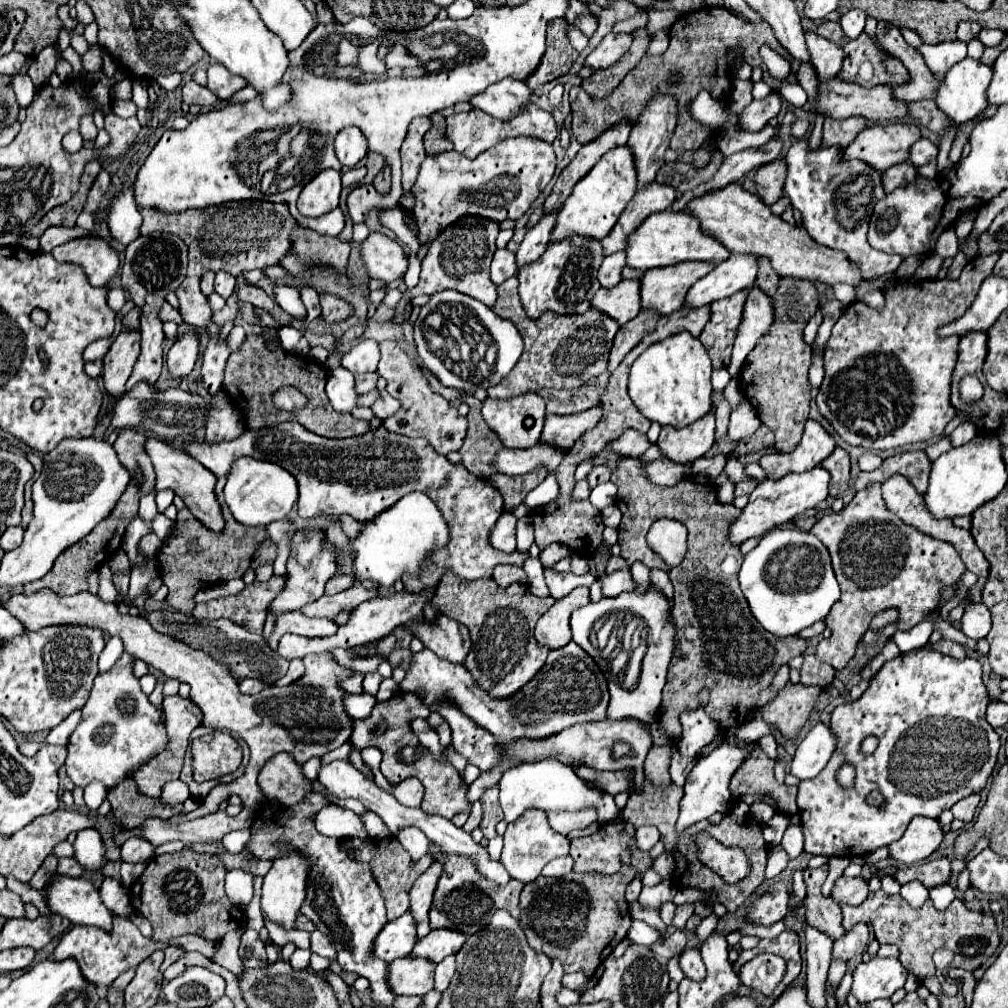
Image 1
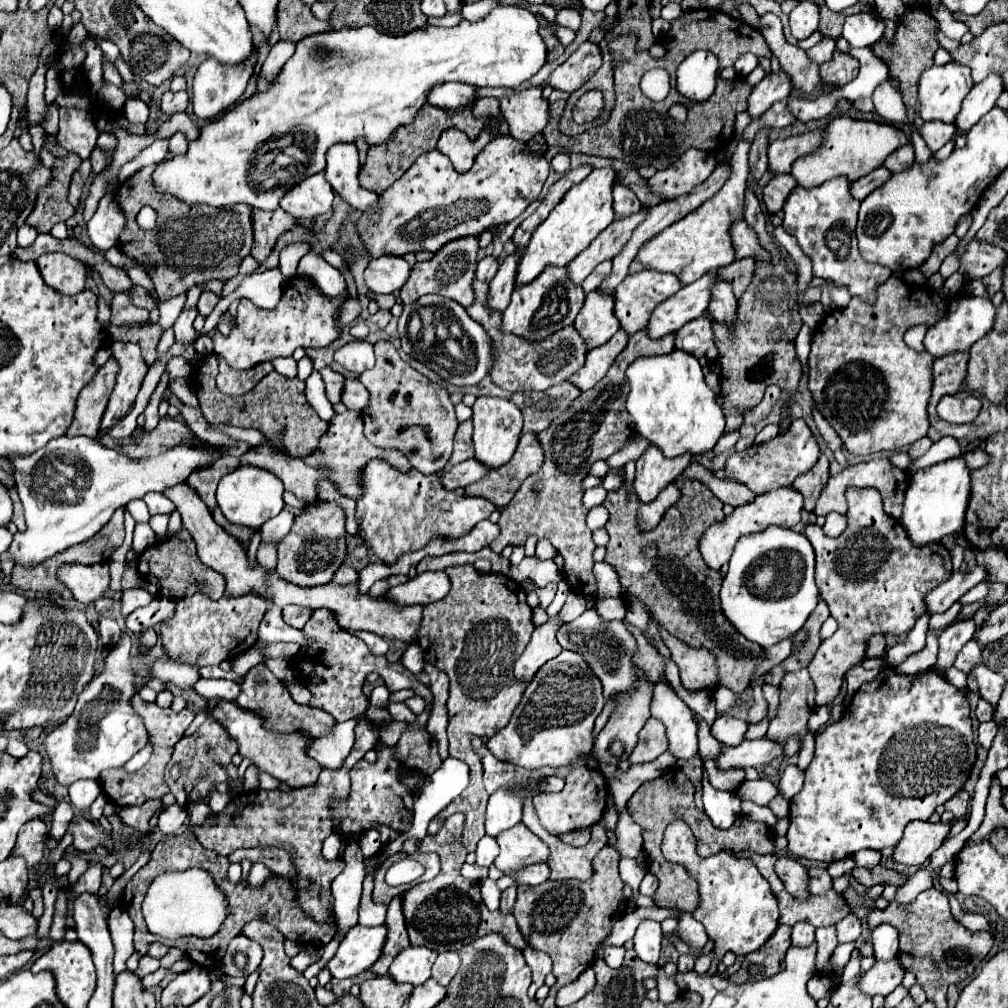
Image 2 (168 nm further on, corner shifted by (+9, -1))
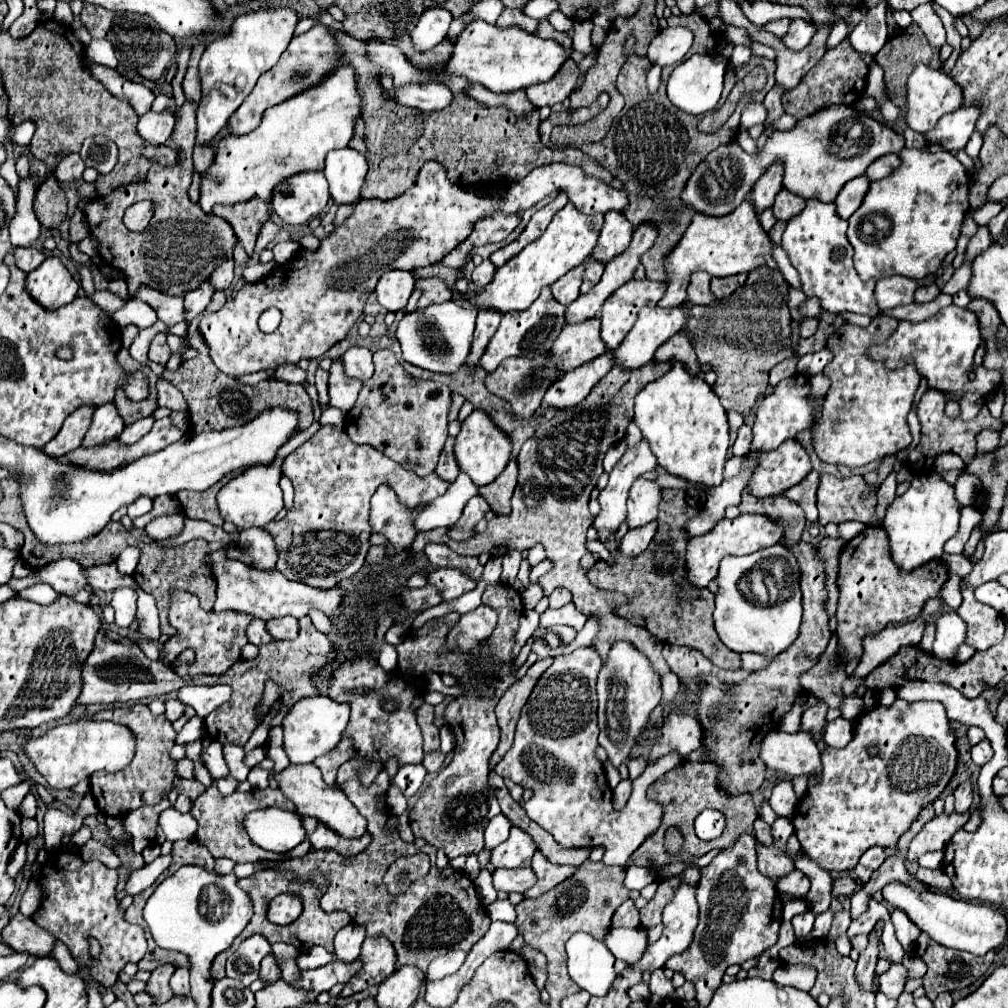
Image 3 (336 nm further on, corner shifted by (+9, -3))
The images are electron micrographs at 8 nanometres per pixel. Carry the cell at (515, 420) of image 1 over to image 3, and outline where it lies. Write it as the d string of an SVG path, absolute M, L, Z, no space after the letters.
M473 410L463 420L461 432L457 434L457 442L455 442L455 456L457 456L459 468L473 480L475 486L485 486L493 482L505 470L511 458L511 450L513 450L511 436L503 432L485 410Z

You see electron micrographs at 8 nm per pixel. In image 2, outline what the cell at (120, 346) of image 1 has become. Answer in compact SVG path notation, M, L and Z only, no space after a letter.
M111 358L105 366L99 368L97 376L81 390L75 406L75 418L67 428L65 436L97 438L99 422L103 418L103 410L107 406L111 388L115 386L117 372L119 372L119 364L115 358Z

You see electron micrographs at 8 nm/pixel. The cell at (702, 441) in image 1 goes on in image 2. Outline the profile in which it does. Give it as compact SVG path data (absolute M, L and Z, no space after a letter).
M651 446L643 458L637 460L637 474L633 482L633 490L639 498L639 502L647 504L653 502L659 492L669 486L691 462L689 454L683 454L681 458L665 458L659 448Z

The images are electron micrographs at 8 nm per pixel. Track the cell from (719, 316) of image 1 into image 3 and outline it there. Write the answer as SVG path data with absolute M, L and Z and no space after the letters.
M679 332L675 334L673 338L669 338L653 356L653 360L679 360L683 364L687 364L687 368L691 370L693 376L701 376L703 378L703 372L701 372L701 364L697 360L697 354L695 354L695 348L693 348L693 342L689 340L687 332Z

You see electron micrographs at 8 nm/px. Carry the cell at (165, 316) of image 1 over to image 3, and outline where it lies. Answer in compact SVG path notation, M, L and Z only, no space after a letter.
M105 290L105 292L95 292L95 294L91 296L91 300L93 300L105 314L109 314L109 316L111 316L113 312L117 312L119 308L125 306L125 300L119 298L117 294L109 292L109 290Z

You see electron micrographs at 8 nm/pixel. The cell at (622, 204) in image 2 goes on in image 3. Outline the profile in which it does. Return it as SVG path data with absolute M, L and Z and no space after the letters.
M611 210L605 214L599 244L593 248L591 254L595 256L597 262L605 264L629 246L631 236L633 236L633 224L627 220L623 210Z

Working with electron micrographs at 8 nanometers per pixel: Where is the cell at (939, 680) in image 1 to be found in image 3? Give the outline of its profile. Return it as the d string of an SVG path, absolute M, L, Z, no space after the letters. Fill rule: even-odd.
M897 698L891 706L877 704L855 720L853 740L845 748L825 746L821 752L821 774L811 776L805 796L799 800L793 826L801 842L801 850L823 870L851 870L861 854L871 846L895 848L897 840L911 828L919 812L933 804L955 776L959 752L955 748L955 732L941 702L907 702ZM875 744L879 754L871 756L869 746Z

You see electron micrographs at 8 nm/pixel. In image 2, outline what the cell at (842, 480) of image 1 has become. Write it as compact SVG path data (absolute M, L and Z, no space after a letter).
M821 454L819 460L817 460L817 464L809 472L801 474L791 484L791 488L797 490L803 496L803 508L807 512L813 512L815 502L817 502L817 498L819 498L825 482L827 482L827 478L829 478L829 462L827 462L827 456Z

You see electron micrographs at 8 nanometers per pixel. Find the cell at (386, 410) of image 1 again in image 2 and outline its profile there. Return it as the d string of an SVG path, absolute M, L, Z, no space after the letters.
M347 378L345 386L343 386L343 398L341 398L341 402L349 410L361 412L367 406L367 402L369 402L369 392L367 392L367 388L357 378Z

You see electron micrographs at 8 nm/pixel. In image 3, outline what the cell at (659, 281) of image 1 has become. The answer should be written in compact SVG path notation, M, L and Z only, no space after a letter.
M629 280L617 292L605 300L601 308L601 336L607 348L615 350L637 322L637 314L643 306L655 306L667 290L665 282Z

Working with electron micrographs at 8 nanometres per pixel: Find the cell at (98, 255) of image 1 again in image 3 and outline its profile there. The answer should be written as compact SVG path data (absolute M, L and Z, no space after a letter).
M47 256L45 262L27 276L27 288L45 308L55 310L77 296L79 282L57 256Z

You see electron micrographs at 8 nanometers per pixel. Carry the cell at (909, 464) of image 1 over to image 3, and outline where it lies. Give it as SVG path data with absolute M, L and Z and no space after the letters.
M823 474L817 490L817 508L817 522L821 526L845 520L859 520L863 524L879 522L875 512L877 492L871 492L871 486L863 480L863 476L835 478L831 474Z

